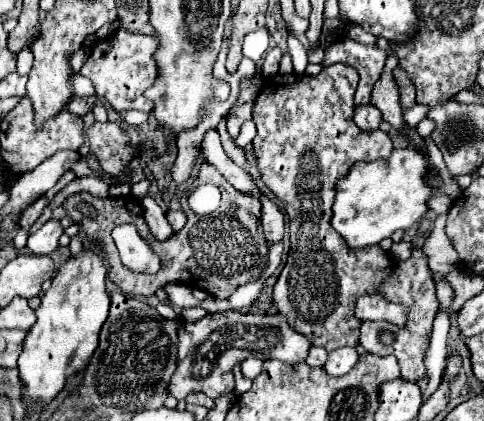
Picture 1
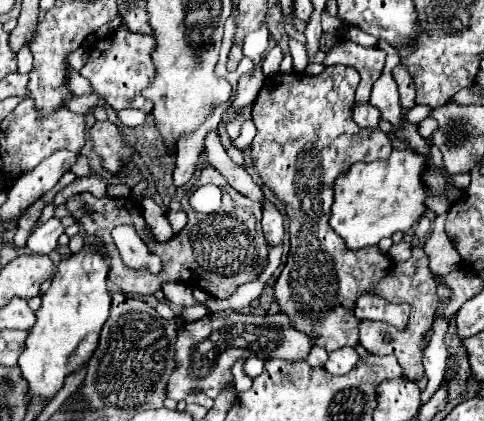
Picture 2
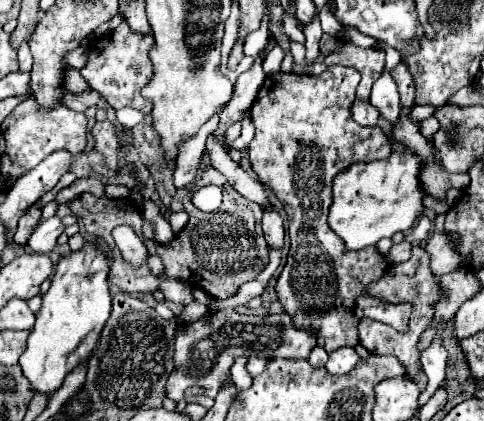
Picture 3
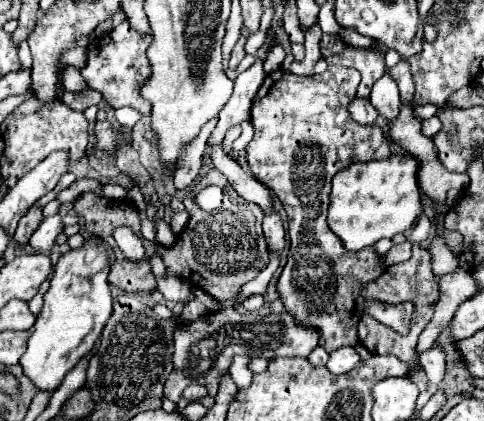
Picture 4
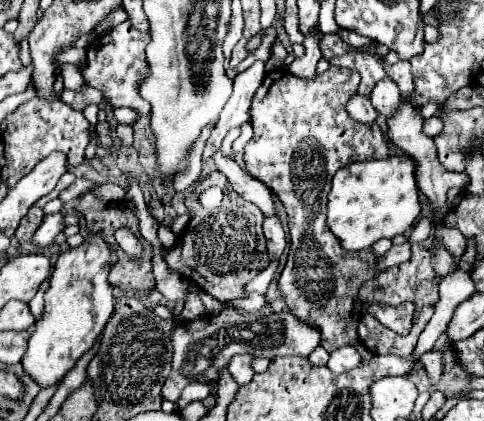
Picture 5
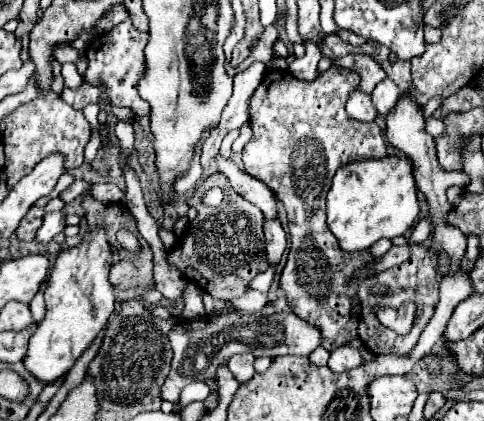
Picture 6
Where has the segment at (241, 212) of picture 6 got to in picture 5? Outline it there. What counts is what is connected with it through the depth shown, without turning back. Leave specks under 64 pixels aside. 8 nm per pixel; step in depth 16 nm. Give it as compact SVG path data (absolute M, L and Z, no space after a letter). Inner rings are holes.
M218 172L204 178L202 184L194 188L184 203L196 212L196 216L190 220L176 246L166 250L164 256L168 266L172 270L178 270L190 284L218 300L240 298L244 294L244 286L268 266L266 240L262 234L264 214L260 212L260 208L236 194L224 174ZM210 186L220 186L224 190L224 200L218 210L202 210L202 206L196 202L196 196Z

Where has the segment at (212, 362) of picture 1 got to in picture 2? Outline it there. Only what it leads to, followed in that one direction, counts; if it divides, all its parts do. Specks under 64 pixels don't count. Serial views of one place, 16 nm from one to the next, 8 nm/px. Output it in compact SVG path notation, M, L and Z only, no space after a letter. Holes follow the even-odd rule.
M222 310L222 312L206 314L204 318L200 318L196 322L180 324L180 328L176 332L176 370L172 372L172 376L168 380L166 394L168 394L168 398L174 398L176 402L180 402L186 398L188 390L200 388L210 398L216 398L220 390L224 390L226 386L232 384L230 368L234 366L234 362L238 358L248 358L248 356L256 354L260 358L282 358L282 360L294 362L294 360L304 360L308 356L308 352L312 350L312 346L314 346L314 340L306 332L292 328L288 316L284 316L284 314L260 316L260 314L240 314L236 310Z

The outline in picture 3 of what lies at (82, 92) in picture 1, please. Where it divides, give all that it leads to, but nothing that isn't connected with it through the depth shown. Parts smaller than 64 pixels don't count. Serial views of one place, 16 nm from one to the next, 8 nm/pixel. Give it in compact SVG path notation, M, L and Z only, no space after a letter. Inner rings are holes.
M68 66L64 70L64 78L66 78L66 90L70 90L70 92L86 92L86 90L90 90L88 82L80 76L80 70L76 70L72 66Z

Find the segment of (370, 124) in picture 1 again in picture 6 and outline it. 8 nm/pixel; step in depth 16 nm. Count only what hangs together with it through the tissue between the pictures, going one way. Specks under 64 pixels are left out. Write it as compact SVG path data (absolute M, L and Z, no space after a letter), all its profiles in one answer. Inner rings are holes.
M364 92L350 94L350 98L346 102L346 110L354 120L360 120L360 122L372 122L378 114L372 106L370 94L364 94Z

